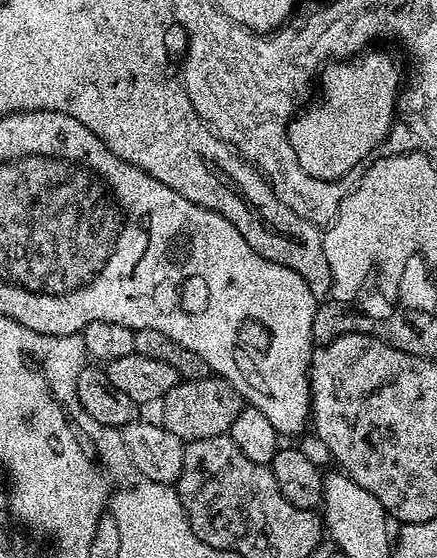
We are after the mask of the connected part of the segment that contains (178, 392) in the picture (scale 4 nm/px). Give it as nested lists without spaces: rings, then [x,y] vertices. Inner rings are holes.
[[[209,376],[202,380],[177,381],[170,392],[158,403],[160,415],[158,421],[174,436],[178,436],[184,443],[194,440],[206,440],[219,434],[228,434],[234,420],[238,420],[238,412],[242,405],[240,393],[233,388],[225,378]]]

